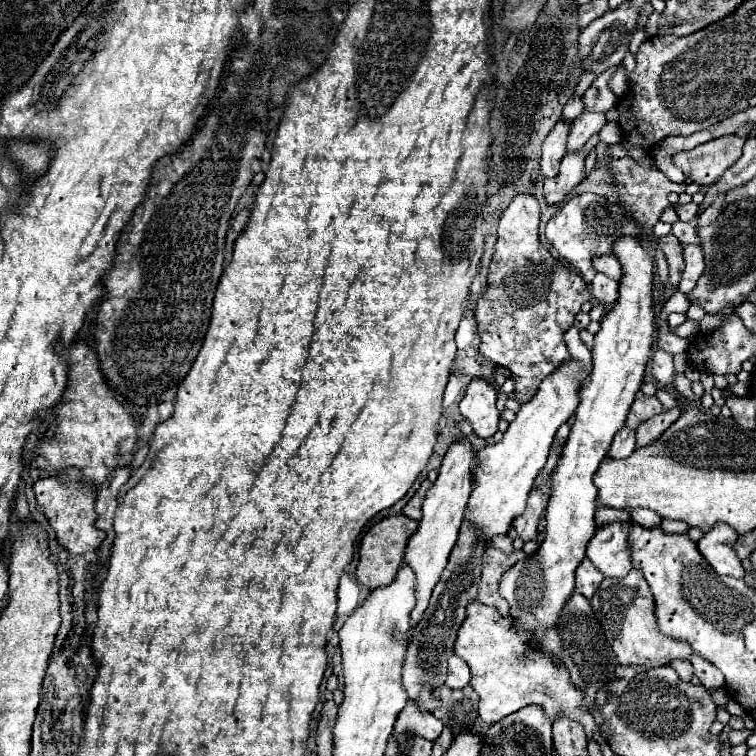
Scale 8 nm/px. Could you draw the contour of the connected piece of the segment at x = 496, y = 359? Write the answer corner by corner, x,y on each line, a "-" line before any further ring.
517,195
507,211
499,219
499,239
495,245
495,255
489,265
489,277
487,277
487,291
477,301
475,317
477,317
477,329
481,337
479,351
483,357
493,361
495,365
501,365
511,371
515,379
515,399
519,403
529,401
537,389
539,383
553,373
563,361
567,361
571,355
567,351
567,345
563,341
563,333
567,327
573,325
575,315
581,311
581,305
591,299
591,293
583,279
567,269
559,259
555,259
539,241
539,201
533,195

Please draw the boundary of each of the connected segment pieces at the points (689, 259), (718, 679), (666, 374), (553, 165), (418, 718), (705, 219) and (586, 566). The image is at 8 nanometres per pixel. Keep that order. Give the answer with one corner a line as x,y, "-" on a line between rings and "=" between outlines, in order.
685,245
683,247
683,257
685,257
685,269
681,273
679,291
687,293
695,287
697,279
701,277
703,269
705,269
705,261
703,261
703,253
701,253
699,245
=
693,653
693,655
689,657
689,661
693,663
693,667
695,667
695,675
701,679
701,683
703,683
705,689
715,691
715,689
723,687
723,683
725,683
723,673
721,673
713,663
709,663
707,659
703,659
703,657
697,655
697,653
=
657,349
653,353
653,377
663,383
663,385
671,385
673,383
673,375
675,375
675,369
673,369
673,355
663,351
663,349
=
557,121
551,135
543,141
543,155
541,155
541,173
545,177
555,177
559,173
559,161
565,155
565,139
569,135
571,123
=
407,701
405,709
399,713
395,721
393,733
395,735
413,733
427,741
435,741
441,735
441,729
443,729
443,723
437,717
433,717
431,713
423,713
413,701
=
721,193
721,195
717,197
717,201
711,203
711,205
709,205
701,215
699,215
699,225
709,225
709,223
719,215
723,201
725,201
725,193
=
585,557
581,561
581,565
577,567
577,587
575,587
575,591
585,595
587,599
591,599
591,595
595,593
595,589
599,587
599,583
603,579
605,577
601,575
601,571
597,571
597,567
593,567
593,563
589,563
589,557

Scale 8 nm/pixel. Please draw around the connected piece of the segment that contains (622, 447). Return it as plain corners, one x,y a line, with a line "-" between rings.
621,427
619,433
613,437
611,449
609,449
609,457
613,459
621,459
621,457
629,457
635,449
635,431
631,427

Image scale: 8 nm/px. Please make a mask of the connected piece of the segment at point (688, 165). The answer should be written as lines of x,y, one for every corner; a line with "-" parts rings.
727,135
721,139
697,145
691,151
679,151
673,155
673,165
683,171
687,179
699,187
713,185
727,167
731,167
743,151
743,137

